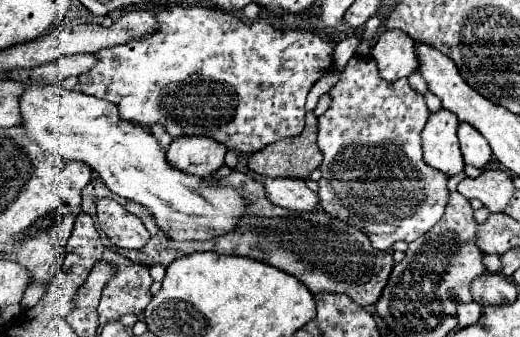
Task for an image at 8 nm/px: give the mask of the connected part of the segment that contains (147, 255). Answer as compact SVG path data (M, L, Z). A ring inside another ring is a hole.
M233 171L229 177L225 177L225 181L231 181L235 185L235 189L243 189L243 193L247 193L247 197L251 197L251 205L255 205L255 209L259 209L259 213L263 213L263 217L259 217L259 221L255 221L255 229L235 229L235 233L227 233L227 237L215 237L211 241L185 241L185 243L171 241L155 225L155 219L151 217L151 213L147 213L147 209L143 209L143 205L135 205L133 201L121 199L119 195L111 193L107 189L107 185L103 185L103 181L99 181L99 179L92 180L93 183L83 189L81 209L93 218L103 245L113 251L117 251L117 248L111 245L110 239L98 226L93 197L115 199L129 213L137 215L143 221L143 225L147 227L147 231L151 233L151 239L143 249L131 251L131 261L141 263L141 265L167 267L175 259L179 259L183 255L191 255L195 251L215 251L221 255L243 255L243 257L251 257L251 259L263 261L267 265L273 265L273 267L297 277L311 293L317 293L319 289L327 289L333 293L347 293L355 303L359 303L363 307L377 303L377 299L381 297L381 291L393 271L393 265L395 265L391 253L375 249L371 245L371 241L359 229L349 227L347 223L331 217L329 213L315 211L315 213L291 213L287 217L277 215L277 213L281 213L281 209L277 209L271 201L267 201L263 181L255 173Z

